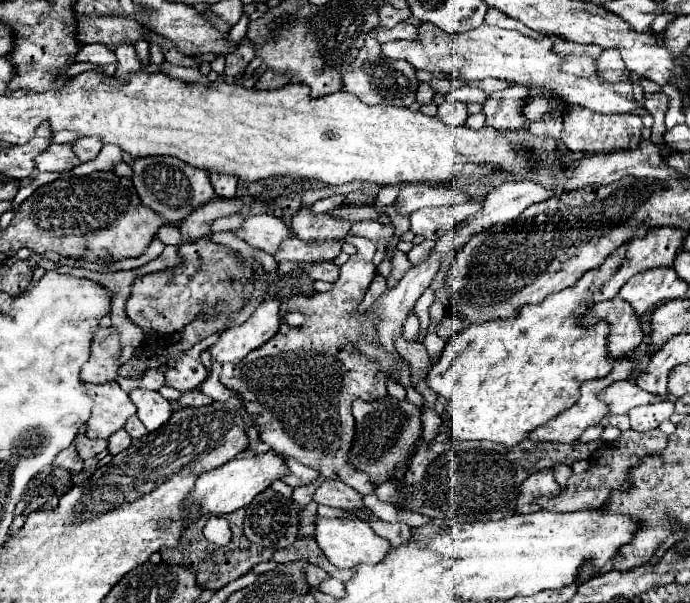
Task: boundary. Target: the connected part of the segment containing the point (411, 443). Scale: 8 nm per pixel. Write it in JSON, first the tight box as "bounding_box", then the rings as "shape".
{"bounding_box":[348,395,422,485],"shape":[[[384,395],[374,401],[356,399],[352,403],[352,415],[356,419],[356,437],[348,459],[354,469],[366,473],[374,485],[382,485],[388,479],[402,479],[416,451],[416,443],[422,437],[422,409],[408,399],[400,401]]]}

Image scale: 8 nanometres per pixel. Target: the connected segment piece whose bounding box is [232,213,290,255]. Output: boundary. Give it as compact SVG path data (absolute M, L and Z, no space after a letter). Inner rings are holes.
M246 215L240 229L232 231L240 239L244 239L248 245L264 249L266 253L274 253L282 239L290 237L288 227L276 219L274 215Z

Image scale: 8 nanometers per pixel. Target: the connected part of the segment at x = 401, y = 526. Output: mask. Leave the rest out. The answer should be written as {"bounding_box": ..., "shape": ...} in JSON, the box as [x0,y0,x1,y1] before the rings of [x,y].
{"bounding_box":[370,515,412,545],"shape":[[[376,515],[370,517],[370,527],[380,537],[384,537],[386,541],[390,541],[392,545],[400,545],[400,543],[410,541],[410,533],[412,533],[412,529],[406,523],[386,523],[386,521],[378,519]]]}

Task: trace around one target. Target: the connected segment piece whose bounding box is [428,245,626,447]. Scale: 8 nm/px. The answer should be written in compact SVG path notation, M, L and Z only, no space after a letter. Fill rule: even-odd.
M626 245L616 249L604 261L604 265L588 271L566 291L552 293L540 305L524 307L516 319L470 325L466 331L448 341L440 361L428 373L428 385L446 399L444 419L448 423L450 435L462 441L488 439L512 447L514 443L522 443L534 427L540 427L542 423L554 419L554 415L570 409L570 405L578 401L578 391L584 381L602 379L602 375L610 371L612 361L606 355L606 323L582 327L582 317L588 311L584 301L588 301L592 293L614 275L624 253Z

